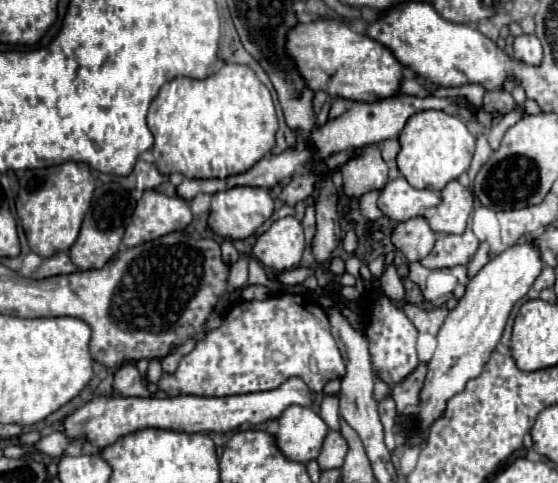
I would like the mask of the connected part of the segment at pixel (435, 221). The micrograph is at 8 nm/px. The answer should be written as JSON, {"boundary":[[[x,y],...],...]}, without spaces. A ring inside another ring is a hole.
{"boundary":[[[450,181],[442,189],[442,201],[426,209],[424,219],[434,233],[464,233],[468,217],[474,207],[472,193],[458,181]]]}

